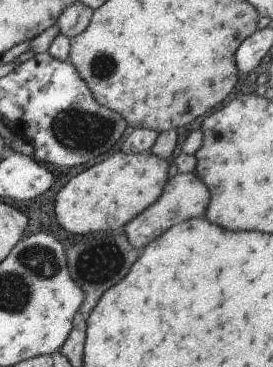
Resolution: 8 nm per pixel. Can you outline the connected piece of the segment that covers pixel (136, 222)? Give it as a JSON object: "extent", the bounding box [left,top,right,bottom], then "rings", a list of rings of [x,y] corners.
{"extent":[122,172,208,249],"rings":[[[193,172],[177,173],[165,183],[161,196],[152,202],[144,211],[134,216],[128,223],[122,227],[122,232],[125,233],[130,245],[140,249],[144,243],[150,243],[152,239],[156,239],[156,235],[164,233],[168,227],[178,225],[182,221],[188,221],[196,215],[204,215],[208,205],[208,189],[202,187],[200,179]]]}

